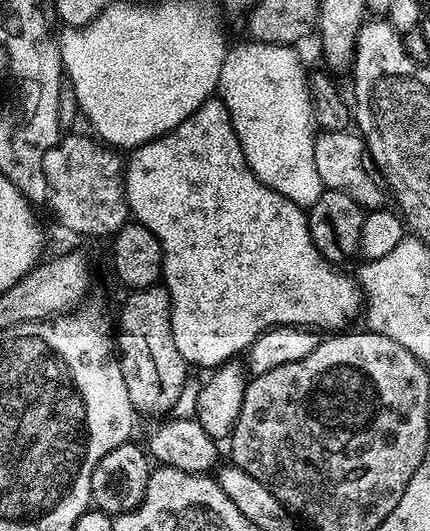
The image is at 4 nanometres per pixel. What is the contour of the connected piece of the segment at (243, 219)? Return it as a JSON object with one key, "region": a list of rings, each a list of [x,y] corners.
{"region":[[[210,99],[194,115],[190,115],[176,129],[171,129],[164,137],[155,137],[147,141],[139,149],[131,150],[126,161],[126,176],[124,179],[124,191],[128,194],[128,208],[131,216],[139,224],[144,225],[156,236],[158,243],[164,252],[164,272],[162,284],[168,290],[172,300],[172,330],[174,331],[174,344],[178,347],[178,355],[187,361],[189,366],[212,365],[219,367],[233,360],[235,353],[243,354],[254,339],[268,329],[277,327],[307,327],[312,331],[344,331],[356,316],[362,313],[362,290],[355,280],[352,281],[343,273],[343,268],[337,267],[333,262],[325,259],[314,247],[308,230],[308,214],[299,205],[295,205],[290,199],[278,195],[270,187],[266,187],[250,171],[246,159],[242,155],[242,147],[238,143],[238,135],[232,126],[232,120],[228,115],[228,109],[219,99]]]}

